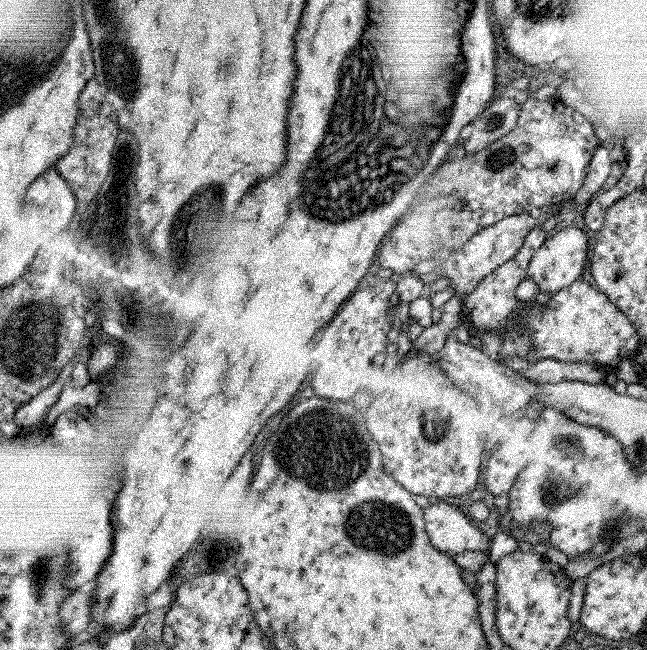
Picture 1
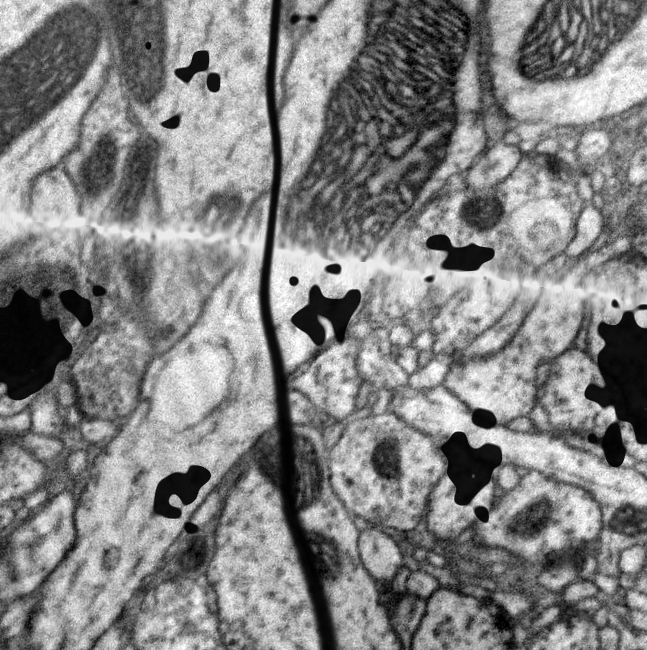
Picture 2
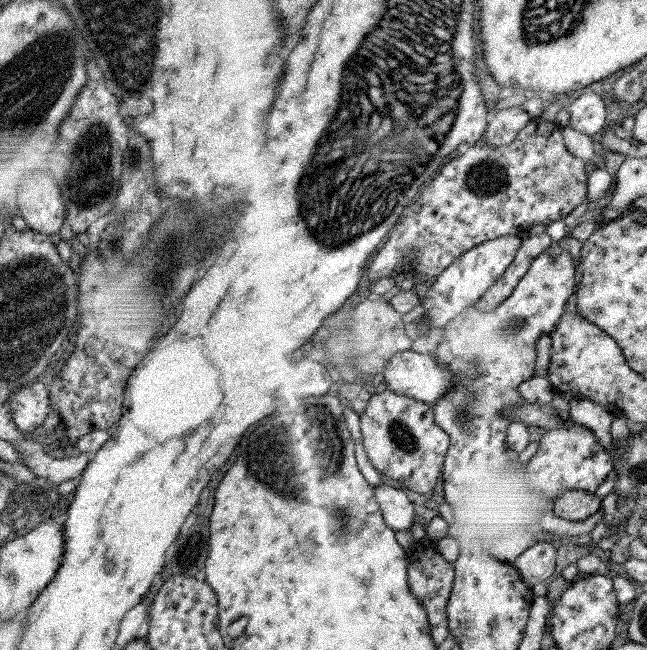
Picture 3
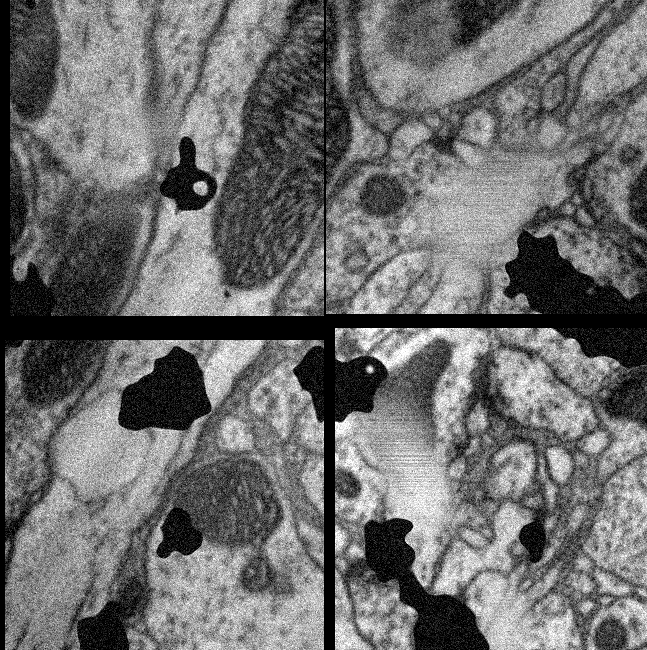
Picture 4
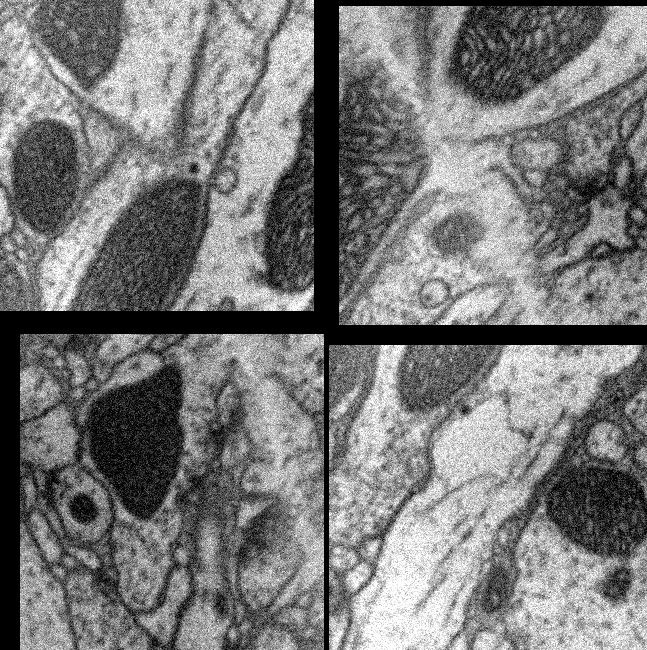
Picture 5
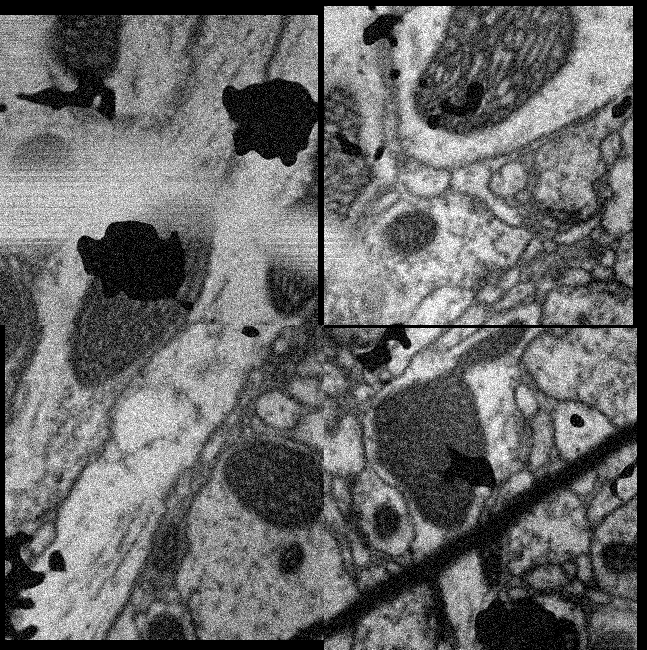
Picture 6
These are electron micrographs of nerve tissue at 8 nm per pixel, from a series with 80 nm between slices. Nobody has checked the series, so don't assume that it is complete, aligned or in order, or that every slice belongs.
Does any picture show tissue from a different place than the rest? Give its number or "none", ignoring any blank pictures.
none

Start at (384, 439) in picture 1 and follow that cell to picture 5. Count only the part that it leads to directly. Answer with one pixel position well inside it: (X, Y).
(84, 505)

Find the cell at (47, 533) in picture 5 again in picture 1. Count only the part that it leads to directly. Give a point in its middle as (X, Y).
(447, 529)

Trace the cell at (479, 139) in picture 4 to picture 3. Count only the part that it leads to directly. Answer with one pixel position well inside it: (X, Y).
(585, 115)

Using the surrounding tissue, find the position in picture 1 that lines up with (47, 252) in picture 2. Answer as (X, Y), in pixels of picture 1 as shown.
(44, 258)

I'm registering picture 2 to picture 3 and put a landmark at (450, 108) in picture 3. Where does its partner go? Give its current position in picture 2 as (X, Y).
(438, 141)

